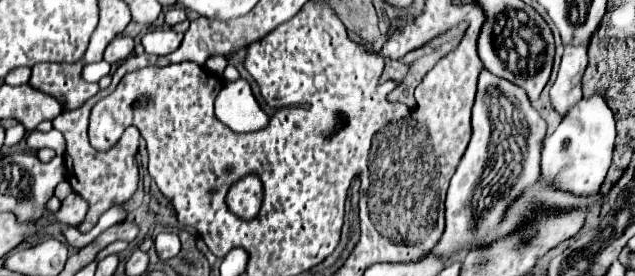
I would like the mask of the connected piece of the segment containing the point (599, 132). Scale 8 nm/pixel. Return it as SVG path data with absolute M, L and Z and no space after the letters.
M593 93L589 99L581 99L571 107L555 133L545 141L541 153L541 175L545 181L553 179L575 195L597 193L611 167L615 147L615 119L601 93Z

